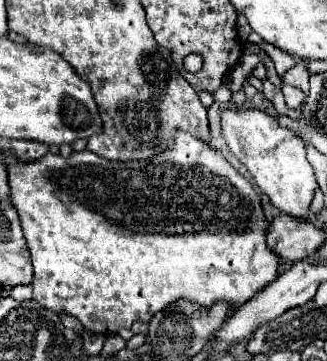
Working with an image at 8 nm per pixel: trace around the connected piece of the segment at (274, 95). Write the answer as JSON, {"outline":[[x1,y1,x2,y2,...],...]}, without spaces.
{"outline":[[267,79,262,80,262,84,264,96,273,103,278,113,292,118,298,118,300,116,300,109,291,110,287,107,281,87,272,85]]}

